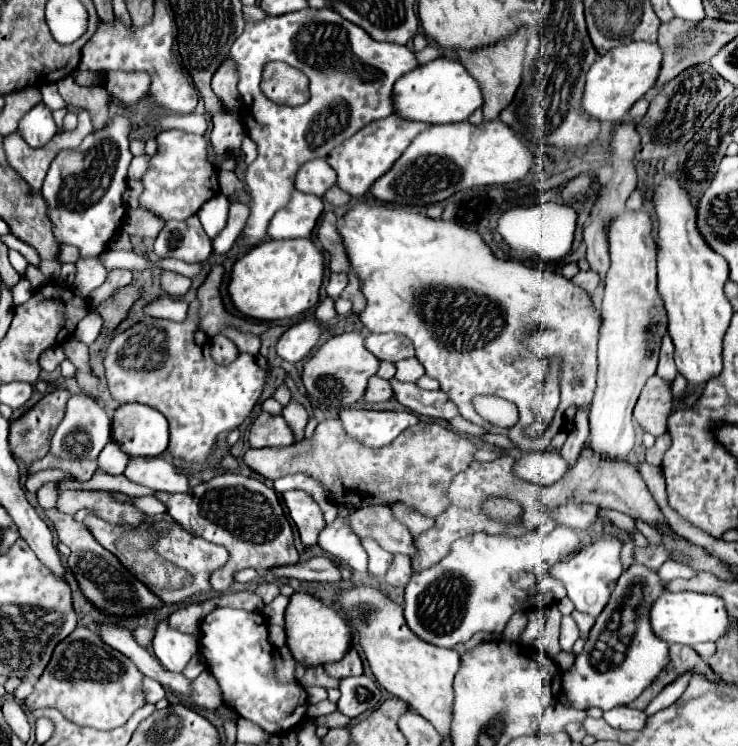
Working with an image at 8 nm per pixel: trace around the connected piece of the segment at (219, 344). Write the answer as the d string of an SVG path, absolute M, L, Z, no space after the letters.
M219 334L219 336L211 338L211 356L217 364L229 364L239 356L239 350L229 338Z

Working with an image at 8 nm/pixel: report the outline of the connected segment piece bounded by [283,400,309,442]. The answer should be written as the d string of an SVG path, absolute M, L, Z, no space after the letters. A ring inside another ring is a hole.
M295 400L289 402L289 406L283 408L283 418L287 420L289 428L295 432L295 442L301 442L303 440L303 430L305 430L305 424L309 420L305 408L301 404L297 404Z

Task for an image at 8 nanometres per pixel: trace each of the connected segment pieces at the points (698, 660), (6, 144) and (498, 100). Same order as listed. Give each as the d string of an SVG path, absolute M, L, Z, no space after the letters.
M671 644L671 662L667 664L667 668L659 674L659 678L647 688L647 692L643 692L643 696L639 696L639 700L633 702L633 708L645 710L645 706L649 704L651 698L655 698L667 684L671 684L673 680L677 680L681 674L691 672L691 674L701 674L707 680L717 680L717 674L709 668L709 664L703 662L703 658L691 648L691 646L683 646L683 644Z
M81 110L77 128L73 132L57 132L55 138L49 144L45 144L43 148L33 150L19 136L19 130L15 130L15 132L3 136L3 150L7 154L9 166L15 168L29 182L29 186L33 190L39 190L53 156L63 148L77 148L91 130L93 130L93 126L91 126L89 112Z
M519 28L513 36L509 36L505 42L495 44L493 48L479 48L471 52L457 52L461 64L479 80L481 92L485 98L483 104L483 114L485 120L495 120L503 108L507 108L521 84L521 72L523 72L523 56L525 56L525 46L527 46L527 30Z

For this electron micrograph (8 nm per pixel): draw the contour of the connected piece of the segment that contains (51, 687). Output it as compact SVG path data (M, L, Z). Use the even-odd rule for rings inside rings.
M77 626L71 636L63 638L47 664L43 676L35 682L33 692L23 700L25 708L57 708L67 720L97 730L113 730L123 726L135 708L145 704L141 692L143 674L111 646L103 644L97 632Z

